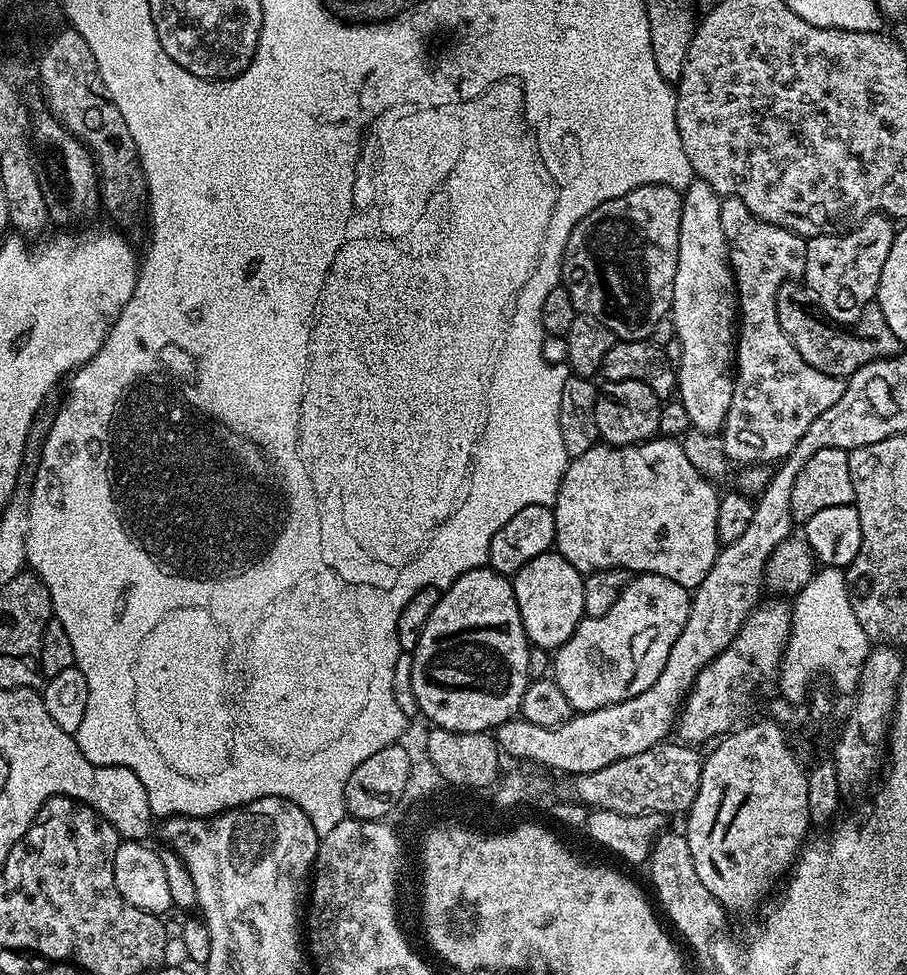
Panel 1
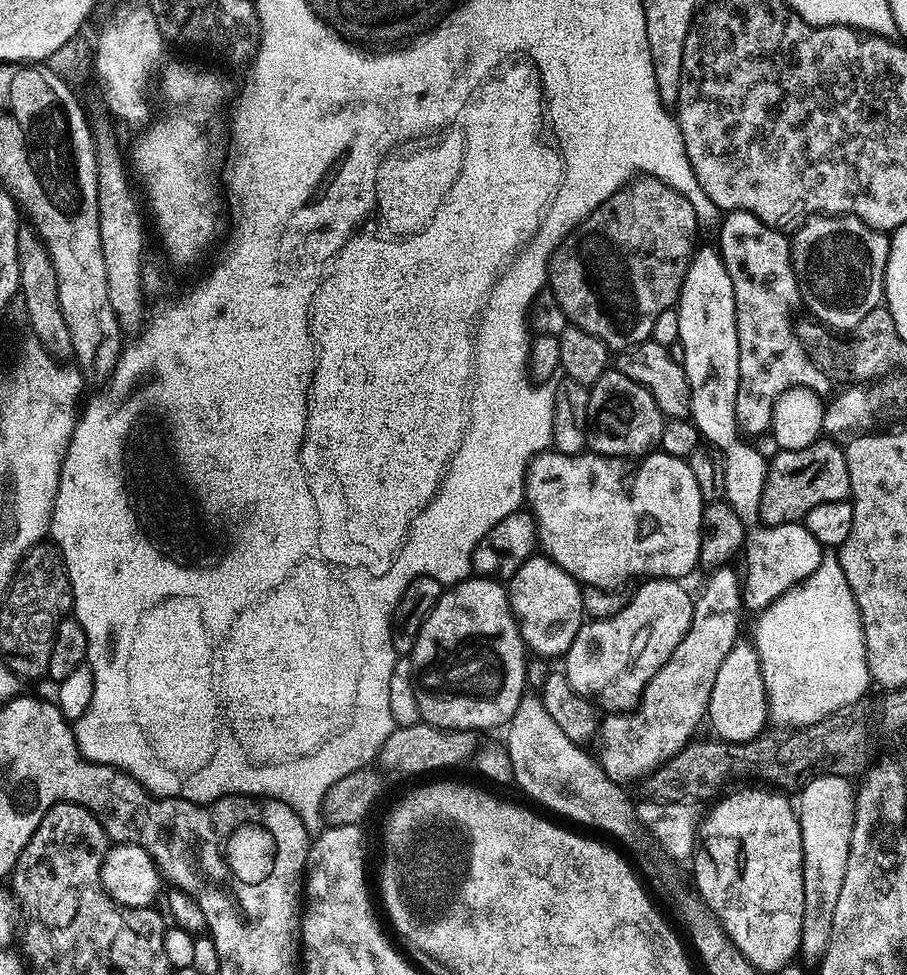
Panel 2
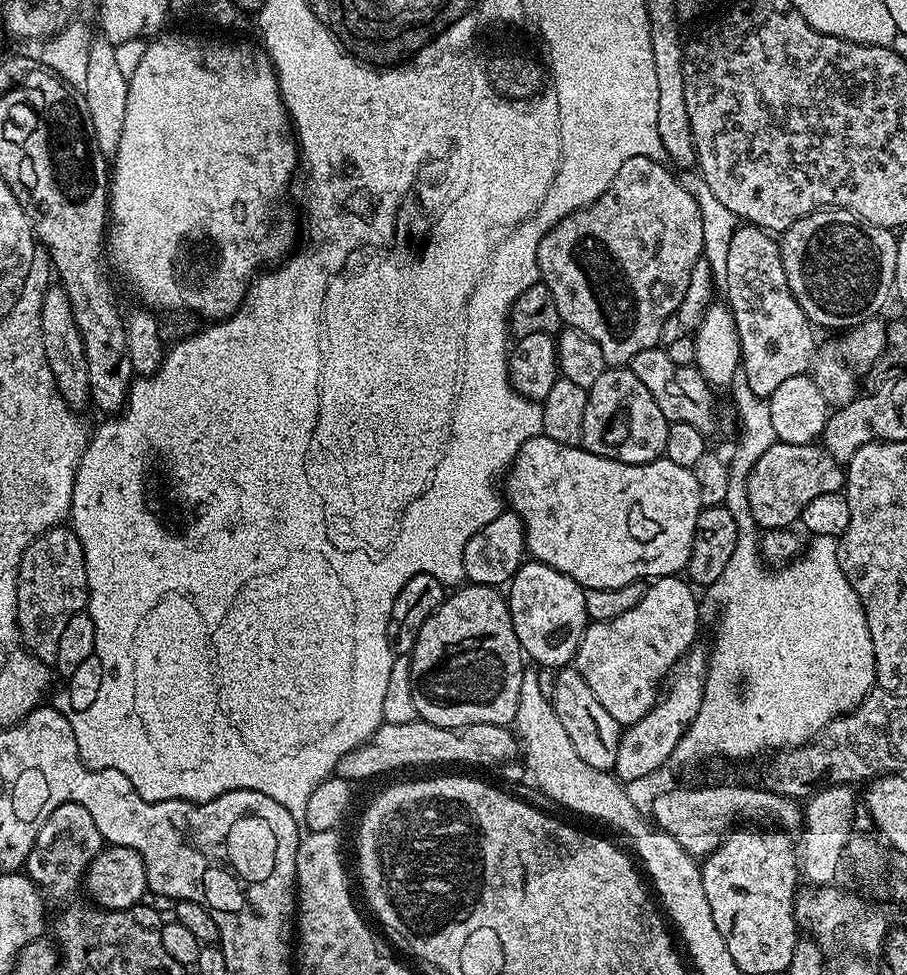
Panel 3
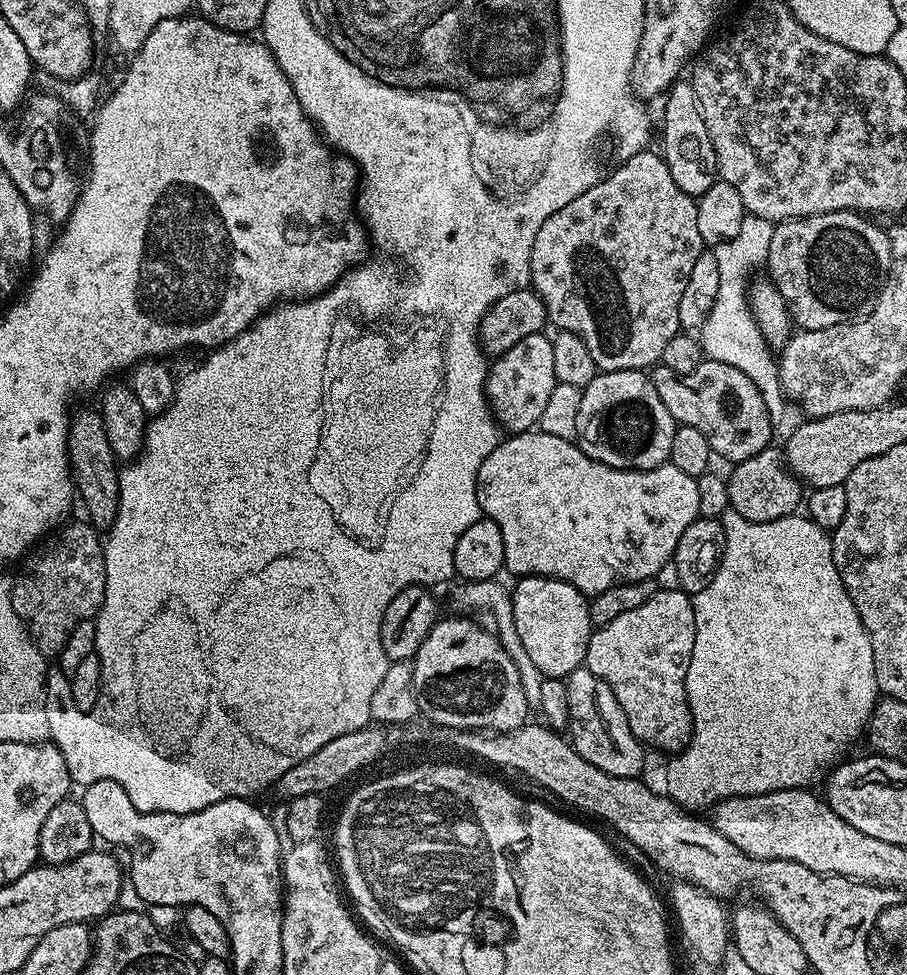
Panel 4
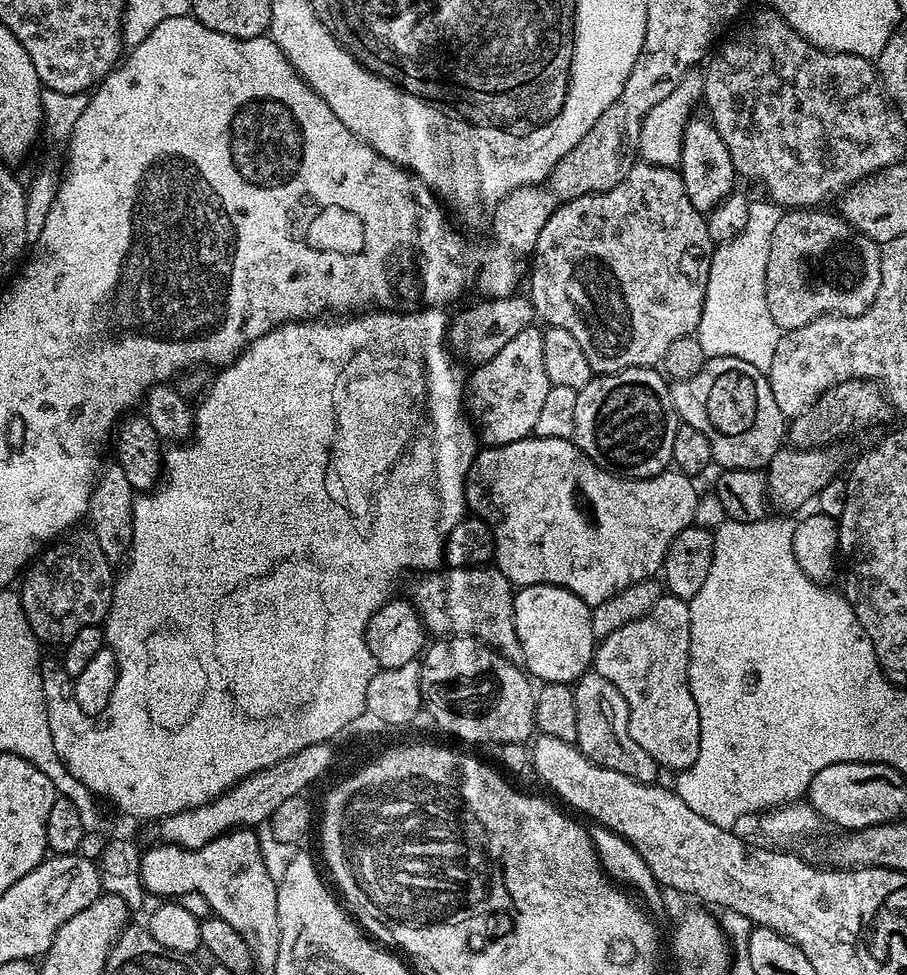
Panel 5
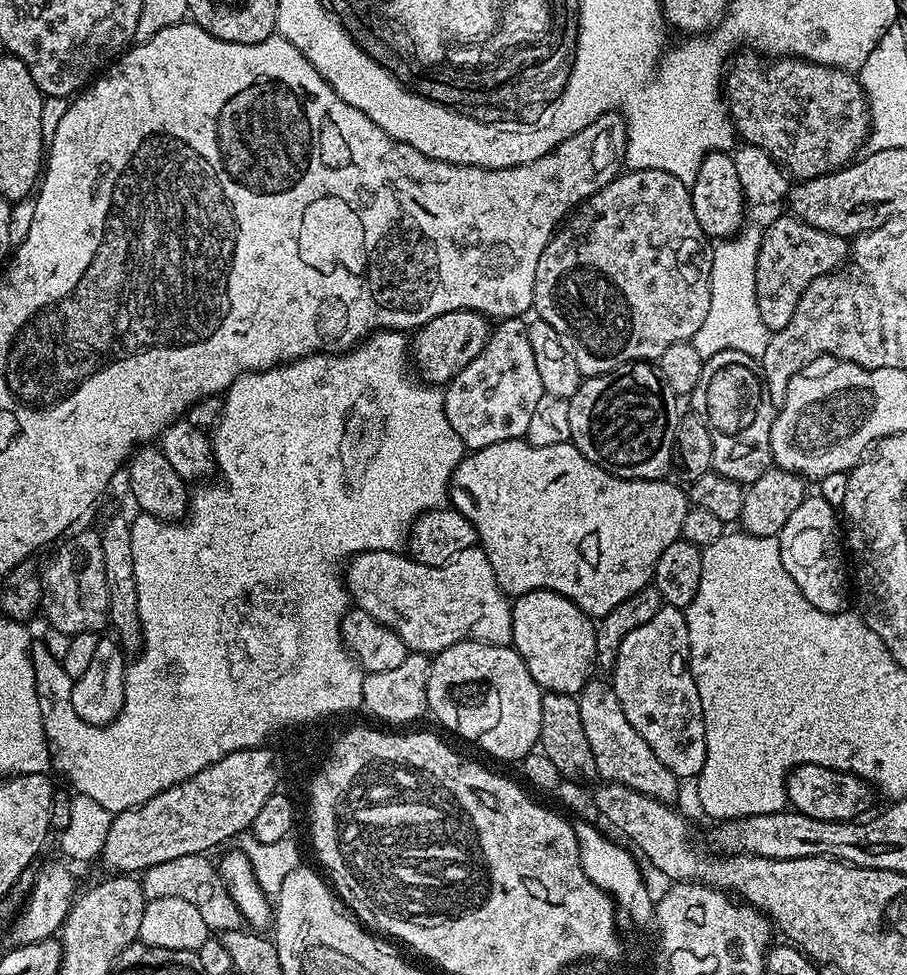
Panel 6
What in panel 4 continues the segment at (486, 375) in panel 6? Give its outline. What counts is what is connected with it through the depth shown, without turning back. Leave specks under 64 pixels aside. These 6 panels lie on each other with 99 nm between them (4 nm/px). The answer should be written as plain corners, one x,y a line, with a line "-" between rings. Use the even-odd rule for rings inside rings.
535,332
491,361
488,377
484,379
484,394
497,425
505,433
530,432
539,425
542,409
556,383
554,346
544,332

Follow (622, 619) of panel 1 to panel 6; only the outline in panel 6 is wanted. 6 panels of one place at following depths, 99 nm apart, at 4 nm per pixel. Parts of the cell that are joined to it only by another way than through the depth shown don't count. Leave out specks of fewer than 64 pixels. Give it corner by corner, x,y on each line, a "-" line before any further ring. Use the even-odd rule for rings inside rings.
663,607
646,622
646,626
638,626
638,630
626,634
622,646
618,646
616,667
611,669
610,683
618,694
618,702
622,702
622,714
626,714
626,722
642,734
642,738
658,754
658,762
666,766
675,776
681,778
699,777
702,766
706,762
706,726
702,718
702,702
698,698
698,686
694,686
694,678
688,669
688,627
684,612
679,608

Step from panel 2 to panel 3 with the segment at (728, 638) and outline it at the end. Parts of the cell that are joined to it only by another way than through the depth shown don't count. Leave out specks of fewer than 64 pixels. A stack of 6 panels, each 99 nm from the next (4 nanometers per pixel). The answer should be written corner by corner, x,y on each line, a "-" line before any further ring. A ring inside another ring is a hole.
689,649
676,663
662,695
646,714
646,718
629,724
623,729
614,769
615,775
621,781
640,780
643,776
658,771
667,760
671,761
675,757
678,742
684,737
684,732
698,712
698,706
701,705
704,697
708,659
707,653
698,649

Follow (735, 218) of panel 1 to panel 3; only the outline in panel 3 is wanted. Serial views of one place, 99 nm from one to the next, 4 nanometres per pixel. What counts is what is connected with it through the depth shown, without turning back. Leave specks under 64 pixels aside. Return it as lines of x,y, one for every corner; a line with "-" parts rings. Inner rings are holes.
755,226
737,227
734,238
730,238
730,250
726,254
726,266
722,270
722,276
724,276
724,292
728,295
728,297
726,297
726,303
728,307
732,309
732,317
736,323
738,338
740,339
740,368
744,372
746,382
749,383
750,390
753,391
753,394
758,397
769,398
769,396
774,394
774,390
777,390
778,386
781,385
786,378
802,375
811,369
814,359
814,344
812,348
812,331
814,331
814,325
812,321
808,319
808,315
802,310
802,306
798,306
798,302
794,298
794,294
786,282
786,270
782,266
780,245
777,237
773,235
773,233

